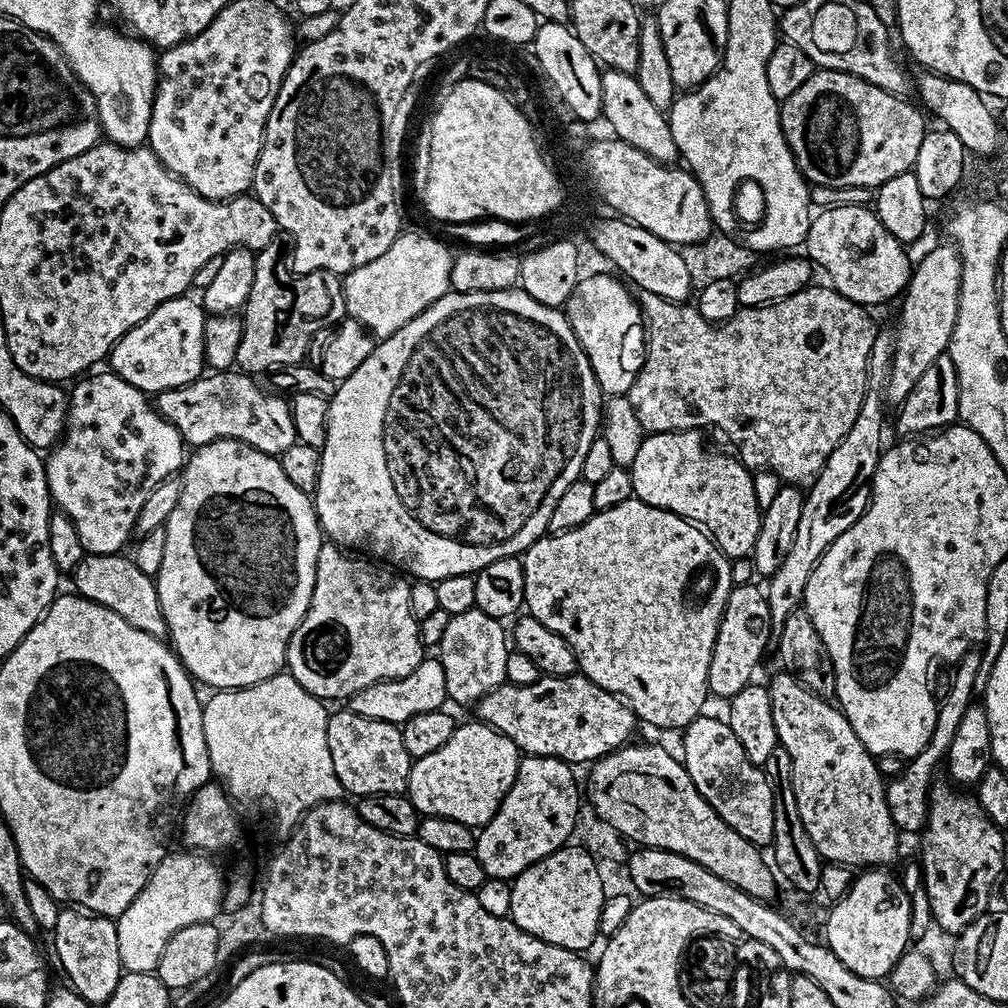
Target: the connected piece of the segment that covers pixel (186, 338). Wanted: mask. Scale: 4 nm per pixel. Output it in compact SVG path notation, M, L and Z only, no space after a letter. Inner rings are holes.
M185 294L182 296L175 296L166 302L162 302L149 316L146 317L145 320L138 322L138 326L131 328L121 340L116 341L116 345L112 347L112 351L109 352L106 357L107 363L112 363L109 364L111 371L115 372L117 376L120 376L126 382L130 382L130 386L142 390L145 394L159 394L166 390L170 390L171 388L181 388L190 382L200 379L206 368L204 363L204 321L206 319L206 313L202 307L201 301L199 299L191 300L190 297L191 295Z

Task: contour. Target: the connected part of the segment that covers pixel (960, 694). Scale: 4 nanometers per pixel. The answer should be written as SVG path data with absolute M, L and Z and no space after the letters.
M979 647L971 648L956 662L952 688L948 692L946 704L941 703L936 711L934 732L931 734L930 742L927 743L924 750L905 763L899 776L891 777L885 785L887 805L890 806L891 817L894 818L897 829L903 833L904 831L919 833L928 819L928 795L936 778L934 774L939 764L941 767L943 760L947 757L959 719L962 718L964 710L972 703L974 686L979 674L981 677L984 668L978 658L980 651Z

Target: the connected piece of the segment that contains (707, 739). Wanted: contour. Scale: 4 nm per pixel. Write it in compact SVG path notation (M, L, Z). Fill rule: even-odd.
M701 714L694 722L683 729L684 756L682 763L698 794L706 798L725 822L742 838L757 846L771 845L774 834L774 798L772 787L766 778L763 767L752 764L746 758L746 750L742 750L742 742L734 738L734 730L730 730L727 719Z

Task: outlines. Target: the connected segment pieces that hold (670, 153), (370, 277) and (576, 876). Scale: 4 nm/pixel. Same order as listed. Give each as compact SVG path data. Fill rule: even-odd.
M605 71L601 78L603 119L616 127L615 139L624 140L630 146L642 150L659 164L675 165L680 160L680 151L674 142L674 134L668 125L667 115L638 86L635 75L630 72Z
M405 231L386 254L366 262L343 277L344 306L351 319L363 324L373 337L392 336L426 306L450 291L453 249L424 232Z
M565 846L558 849L554 854L534 862L534 866L530 866L521 876L511 881L511 886L510 918L531 936L537 936L554 946L562 946L566 950L581 954L587 953L587 948L598 940L598 918L604 905L602 879L598 876L596 859L584 847Z

